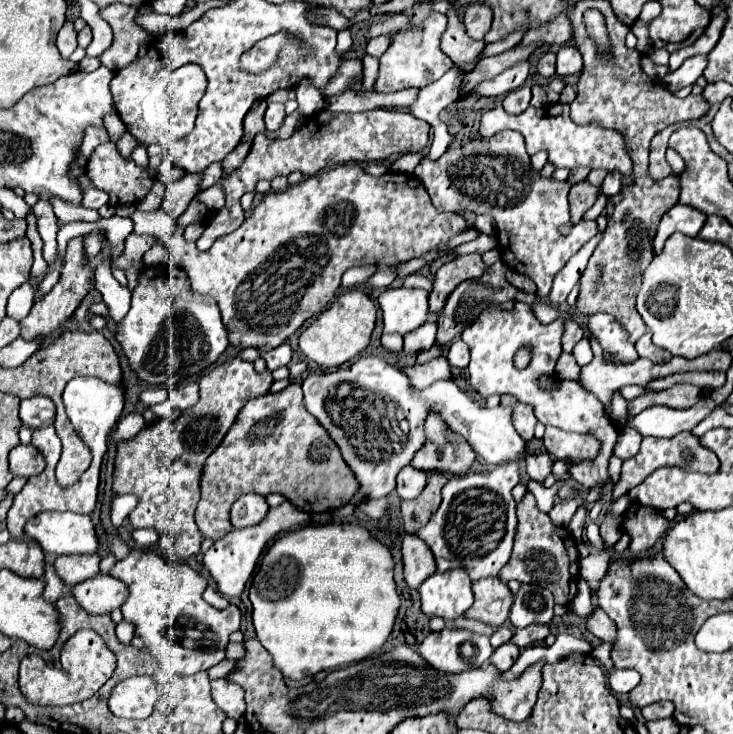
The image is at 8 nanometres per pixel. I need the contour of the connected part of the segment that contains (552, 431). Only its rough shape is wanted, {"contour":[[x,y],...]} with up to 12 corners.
{"contour":[[546,426],[544,448],[556,460],[594,460],[600,440]]}

